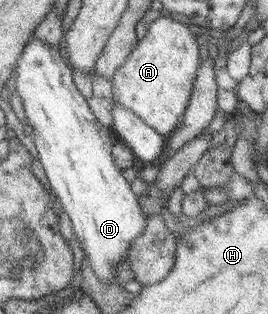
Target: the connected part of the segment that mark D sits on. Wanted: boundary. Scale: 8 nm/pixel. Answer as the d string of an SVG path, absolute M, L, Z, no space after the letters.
M34 35L26 45L16 65L16 87L22 98L29 125L33 127L32 139L39 153L39 161L46 171L51 189L72 221L73 235L88 258L92 271L106 285L115 283L116 264L119 261L127 261L128 250L132 242L146 229L149 217L145 214L139 197L130 188L131 183L124 178L123 171L116 167L112 153L116 143L115 134L104 127L92 113L87 99L76 87L72 67L68 66L60 55L59 45L44 44Z

